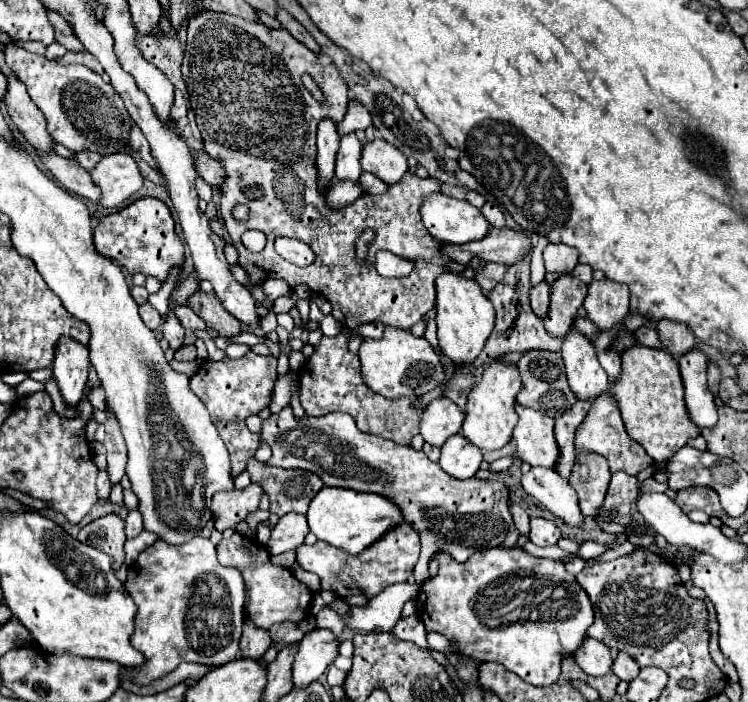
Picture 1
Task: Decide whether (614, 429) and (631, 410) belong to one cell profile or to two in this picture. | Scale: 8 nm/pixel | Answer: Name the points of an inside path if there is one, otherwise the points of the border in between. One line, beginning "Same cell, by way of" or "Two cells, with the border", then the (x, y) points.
Two cells, with the border (608, 392), (615, 397), (619, 404), (623, 423), (627, 433), (629, 433), (629, 437), (645, 448), (647, 455), (653, 459), (654, 464)

